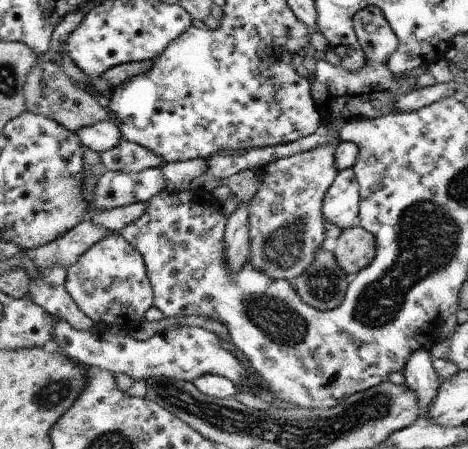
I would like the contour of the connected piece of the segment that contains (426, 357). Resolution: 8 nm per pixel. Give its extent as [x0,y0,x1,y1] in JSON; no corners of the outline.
[402,348,441,422]

